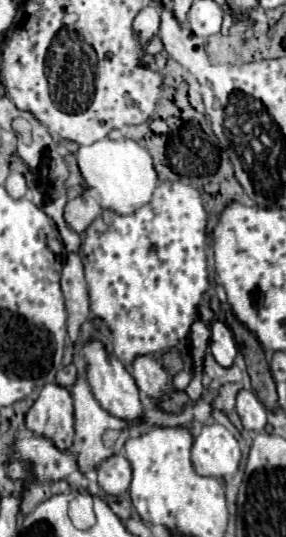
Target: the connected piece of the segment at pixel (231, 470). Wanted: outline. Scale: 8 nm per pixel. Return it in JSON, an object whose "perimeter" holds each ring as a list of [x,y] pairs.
{"perimeter":[[[210,424],[194,436],[192,464],[200,476],[228,478],[234,476],[240,464],[242,452],[238,440],[222,426]]]}

